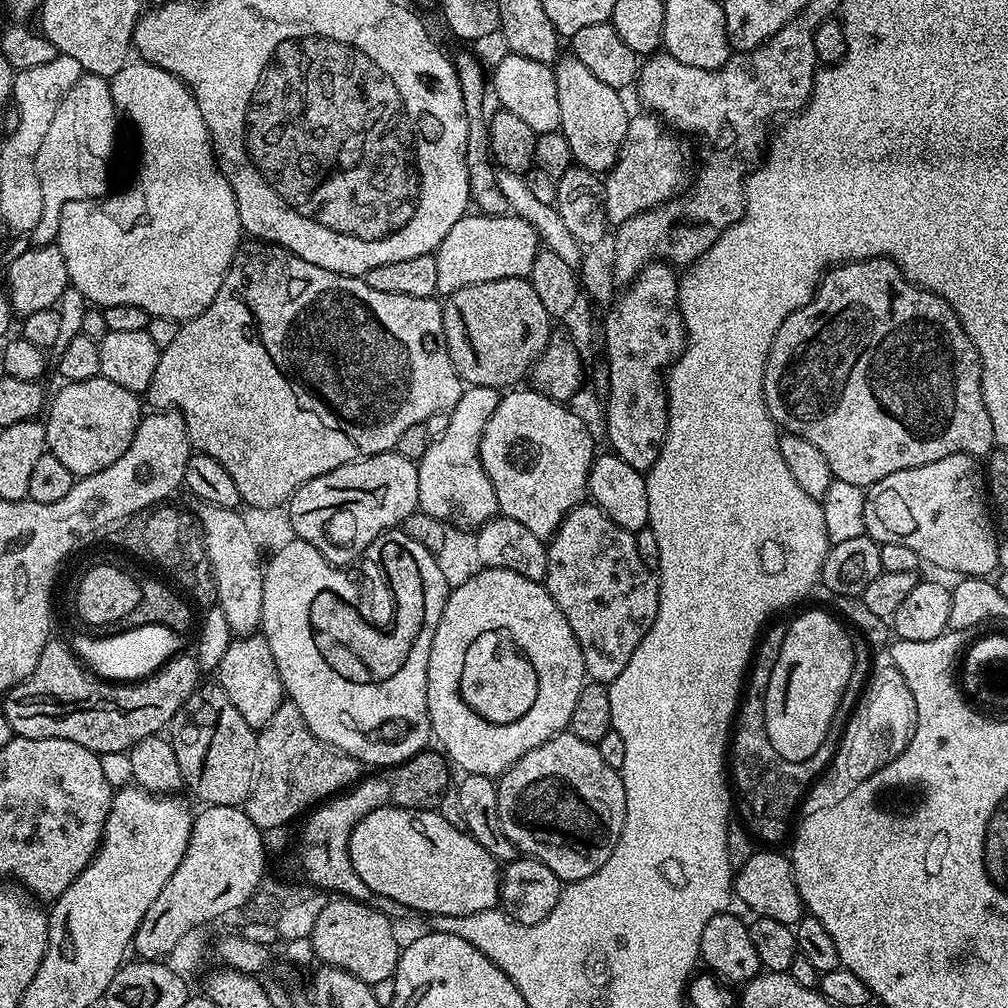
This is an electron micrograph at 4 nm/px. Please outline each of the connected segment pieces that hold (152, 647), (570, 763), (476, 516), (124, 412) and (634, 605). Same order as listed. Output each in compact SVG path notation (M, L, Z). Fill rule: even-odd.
M151 624L134 630L112 632L96 639L78 635L71 639L70 646L77 657L101 679L113 682L134 682L145 679L172 659L183 648L181 633L166 626Z
M571 730L559 732L558 735L550 737L546 742L542 742L542 746L534 746L534 750L522 754L522 758L518 758L518 762L510 765L503 776L499 777L496 789L498 790L498 806L496 809L498 810L498 818L502 822L502 830L506 830L506 838L510 838L510 842L514 842L517 853L550 866L550 870L554 870L554 874L561 882L581 880L590 874L594 874L603 866L606 858L610 858L614 846L618 846L618 838L622 834L622 826L626 822L624 779L620 777L617 769L612 768L603 760L597 745L582 742L582 738L575 736Z
M465 387L458 402L449 411L449 425L445 432L429 443L426 454L422 454L422 458L417 463L419 511L444 521L445 525L467 530L479 528L480 525L485 524L487 520L491 520L499 513L500 507L496 491L480 461L480 440L484 436L486 422L490 418L490 414L494 414L500 398L501 393L494 388Z
M101 375L85 380L69 380L59 386L61 388L57 390L56 397L53 400L51 397L46 408L48 420L43 421L47 451L52 452L54 458L58 458L58 462L62 462L62 466L72 472L73 477L98 474L98 470L106 470L106 466L118 462L118 458L126 454L126 446L130 446L142 419L141 397L131 387L118 386L116 382Z
M585 502L572 508L547 545L548 561L542 583L554 598L558 610L566 614L570 630L574 630L574 638L578 638L587 679L607 686L614 678L618 678L618 674L622 674L622 670L626 670L630 654L638 650L638 642L642 642L656 621L660 601L657 573L642 562L635 535L615 524L594 502Z

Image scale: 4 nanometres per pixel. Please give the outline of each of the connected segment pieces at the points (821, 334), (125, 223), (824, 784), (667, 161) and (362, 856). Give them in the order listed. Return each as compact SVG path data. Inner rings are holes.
M875 256L869 260L849 260L846 264L829 268L820 279L810 302L794 310L794 314L790 314L786 322L778 326L778 334L770 346L764 371L764 397L768 413L785 433L793 432L806 438L806 442L814 442L814 446L822 450L826 462L830 462L830 470L835 479L850 482L865 490L871 484L878 483L882 478L898 470L910 470L914 466L933 464L938 462L938 458L946 458L950 454L964 452L977 458L987 457L996 444L990 414L982 398L980 355L974 342L970 342L970 334L966 334L962 322L942 297L911 284L898 265L886 256Z
M137 59L136 64L132 63L124 63L122 70L118 70L118 74L110 77L110 83L117 109L123 115L125 112L132 119L132 124L136 127L136 136L140 139L140 177L137 178L133 188L128 188L125 192L118 193L117 196L108 194L95 200L66 202L66 206L62 206L60 211L60 225L54 243L57 248L62 250L69 285L76 287L84 295L89 305L99 306L101 309L110 306L138 306L142 310L146 310L149 317L161 316L177 322L187 322L193 320L198 314L202 314L206 310L206 306L210 306L210 302L214 302L214 294L218 294L218 286L222 286L228 268L232 265L232 259L235 258L236 251L240 248L242 229L238 218L238 202L234 198L234 190L230 190L230 182L226 182L222 170L216 164L216 153L212 151L212 139L206 130L206 122L202 122L202 110L198 110L198 102L193 98L188 85L174 74L153 64L147 64L142 59Z
M890 662L877 663L874 674L869 675L866 685L868 693L857 699L848 724L844 727L844 735L836 747L830 763L822 775L809 787L803 801L804 816L814 814L814 810L826 810L826 806L834 806L834 802L842 802L854 786L866 782L870 774L882 770L914 738L916 729L916 703L914 694L910 694L910 686L906 686L906 678Z
M655 114L643 115L633 115L629 119L626 138L622 138L618 158L602 180L604 212L612 226L634 218L634 214L665 204L685 187L683 142L675 136L677 133L671 127L666 126L661 117Z
M387 806L376 809L373 813L366 815L366 818L363 818L363 820L358 823L358 826L354 828L354 832L350 835L350 842L348 843L352 871L356 873L359 883L363 885L363 887L371 890L373 897L392 899L395 903L400 904L401 909L408 910L408 908L413 908L416 912L425 912L425 917L428 918L434 916L465 916L466 914L478 914L482 910L490 910L491 908L497 907L497 905L500 904L500 890L502 887L501 865L468 831L460 826L455 828L446 817L439 816L438 813L440 812L436 810Z

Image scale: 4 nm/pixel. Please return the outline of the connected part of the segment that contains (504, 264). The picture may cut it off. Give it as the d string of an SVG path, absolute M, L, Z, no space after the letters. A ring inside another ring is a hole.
M465 214L450 226L446 238L442 238L436 247L438 262L437 293L447 298L454 290L478 282L494 282L498 278L525 278L534 266L534 258L542 247L536 228L530 226L522 217L515 214L486 216L483 214Z

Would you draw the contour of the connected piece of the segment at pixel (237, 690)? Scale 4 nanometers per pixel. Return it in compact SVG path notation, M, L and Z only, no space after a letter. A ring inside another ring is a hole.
M262 634L241 635L233 639L232 644L222 654L222 662L218 669L220 675L219 691L232 703L234 710L246 718L251 728L265 728L274 718L274 710L285 703L284 683L278 674L278 666L274 666L274 654L270 654L270 642Z

